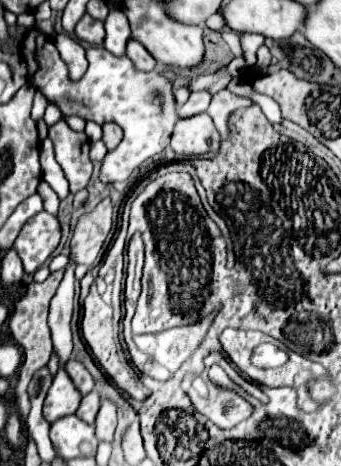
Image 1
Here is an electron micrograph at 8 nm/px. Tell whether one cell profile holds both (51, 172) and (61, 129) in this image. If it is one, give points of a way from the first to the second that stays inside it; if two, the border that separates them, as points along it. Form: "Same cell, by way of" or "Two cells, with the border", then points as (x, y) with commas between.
Two cells, with the border (48, 137), (54, 147), (56, 162), (62, 167), (66, 180), (69, 182), (69, 193)

